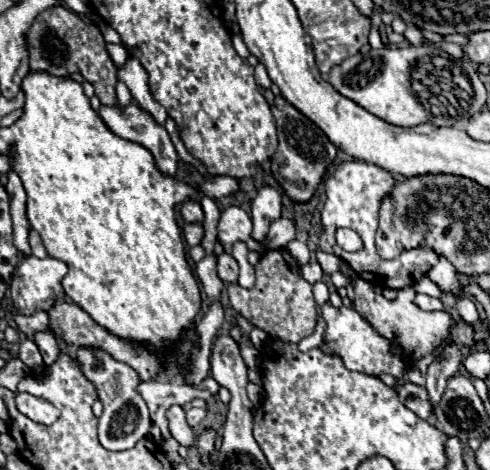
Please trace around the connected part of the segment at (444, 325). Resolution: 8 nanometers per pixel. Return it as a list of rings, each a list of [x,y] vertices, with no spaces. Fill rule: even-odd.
[[[346,262],[342,264],[340,272],[350,280],[350,286],[354,288],[354,308],[380,332],[382,336],[396,338],[402,348],[406,360],[414,362],[426,354],[430,354],[436,346],[440,346],[448,338],[448,328],[450,328],[450,314],[448,312],[424,312],[420,310],[412,300],[414,300],[414,288],[408,286],[406,292],[400,292],[394,302],[386,300],[382,294],[376,292],[376,286],[370,284],[368,280],[362,280]]]

